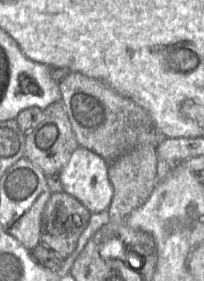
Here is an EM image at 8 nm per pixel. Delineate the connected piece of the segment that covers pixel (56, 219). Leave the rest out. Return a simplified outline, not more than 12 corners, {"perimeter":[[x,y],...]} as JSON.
{"perimeter":[[64,191],[41,216],[40,242],[66,258],[91,212]]}

